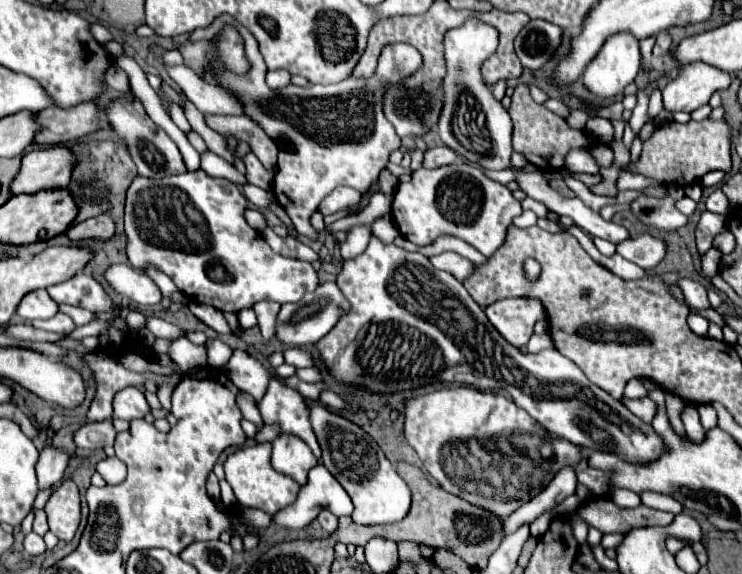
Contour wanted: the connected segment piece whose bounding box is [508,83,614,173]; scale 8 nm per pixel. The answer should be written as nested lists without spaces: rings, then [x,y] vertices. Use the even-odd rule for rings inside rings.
[[[520,83],[514,89],[512,105],[510,105],[508,113],[510,113],[512,123],[514,123],[514,133],[512,133],[514,151],[524,155],[540,171],[546,171],[546,173],[552,171],[554,173],[554,171],[564,169],[566,153],[570,149],[578,149],[578,147],[588,149],[600,167],[610,167],[614,163],[614,155],[612,155],[612,149],[608,143],[602,143],[602,141],[596,143],[594,137],[586,129],[572,129],[562,117],[558,117],[556,113],[552,113],[544,105],[538,105],[530,95],[528,85],[524,85],[524,83]]]

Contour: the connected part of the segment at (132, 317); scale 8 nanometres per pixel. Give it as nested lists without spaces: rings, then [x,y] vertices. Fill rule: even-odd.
[[[130,310],[125,321],[127,325],[136,329],[141,329],[145,326],[146,317],[138,310]]]

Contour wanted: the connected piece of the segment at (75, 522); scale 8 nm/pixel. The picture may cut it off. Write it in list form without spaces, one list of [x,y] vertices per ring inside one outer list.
[[[62,481],[44,507],[50,531],[62,539],[72,541],[80,525],[80,491],[74,481]]]

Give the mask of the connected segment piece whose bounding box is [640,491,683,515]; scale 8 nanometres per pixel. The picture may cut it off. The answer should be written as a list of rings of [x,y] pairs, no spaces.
[[[645,491],[640,497],[642,504],[654,509],[671,512],[674,515],[680,514],[683,511],[682,504],[669,495]]]

